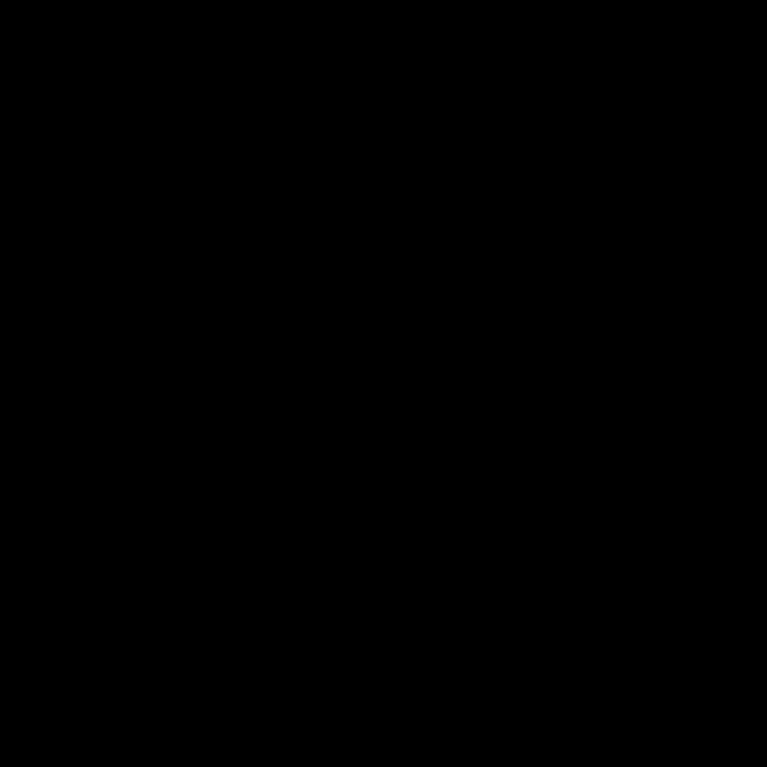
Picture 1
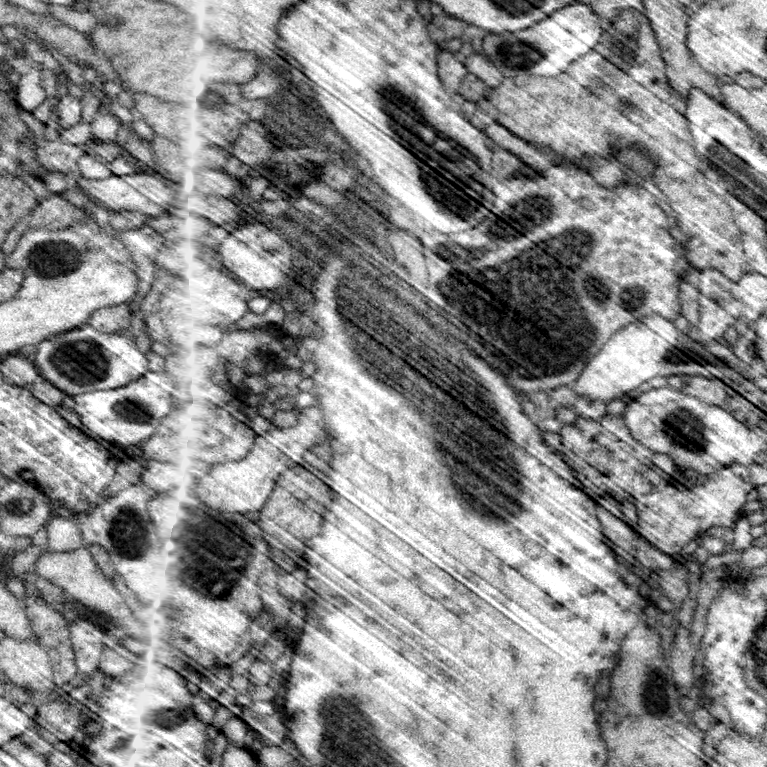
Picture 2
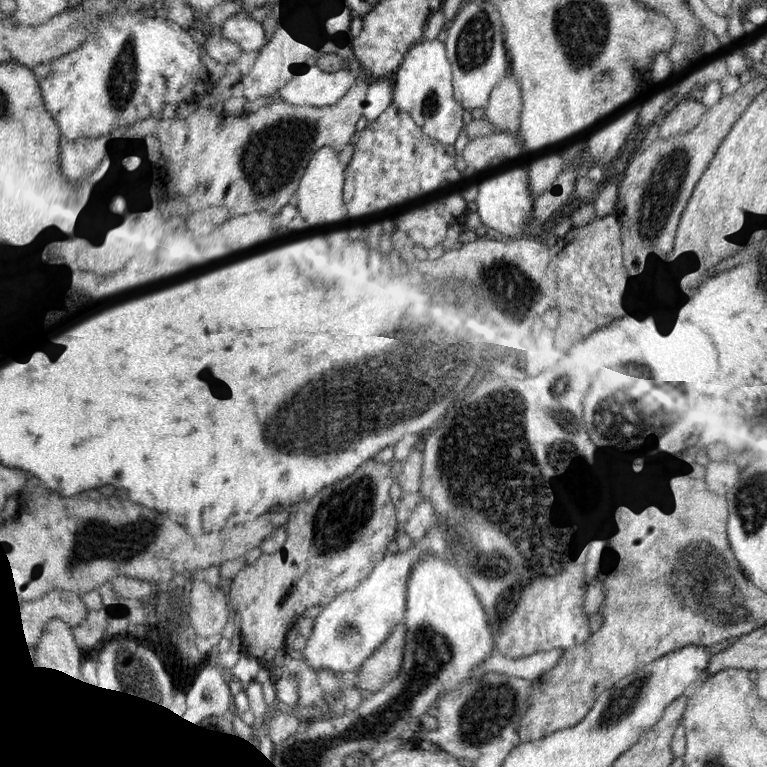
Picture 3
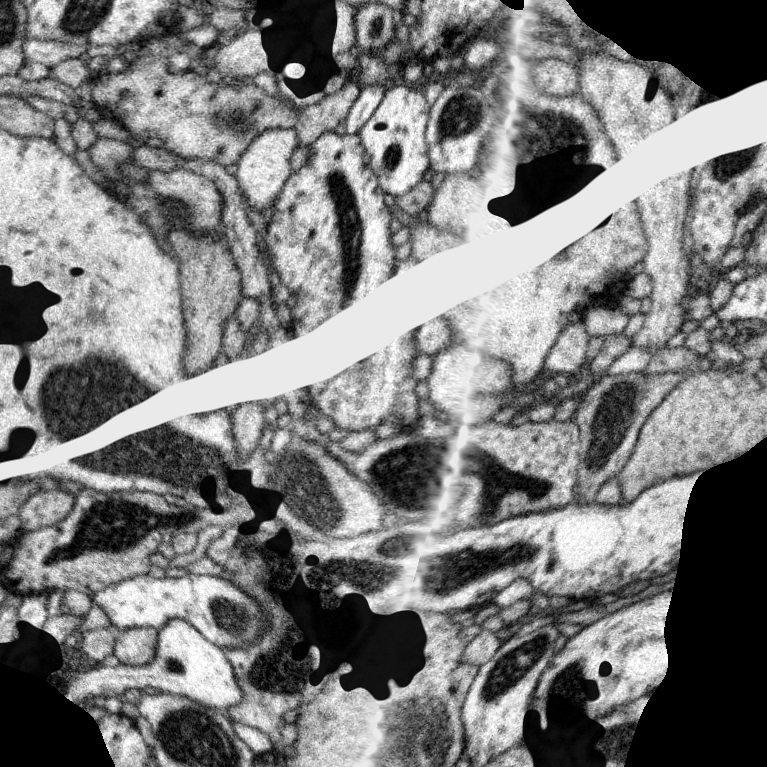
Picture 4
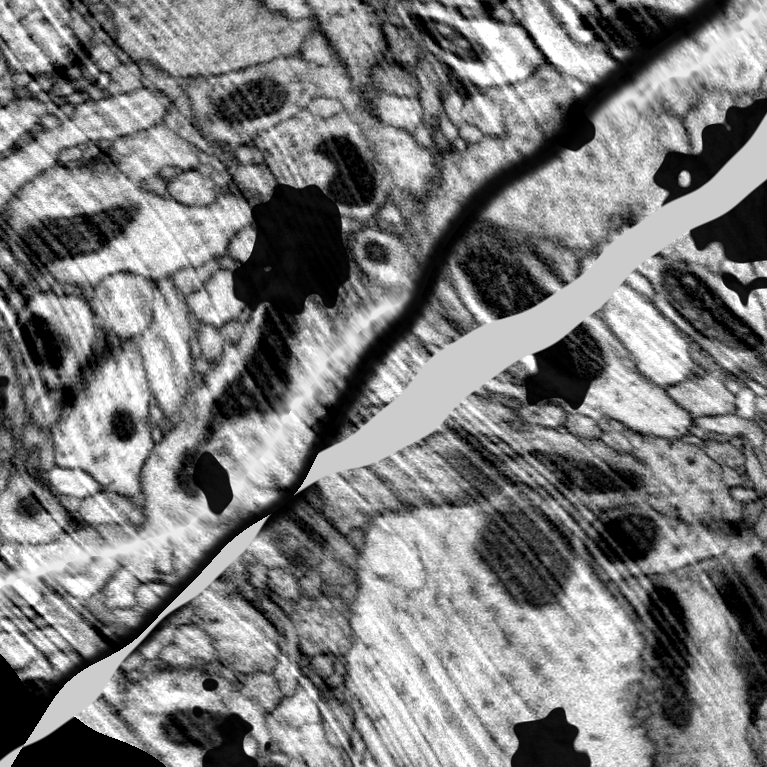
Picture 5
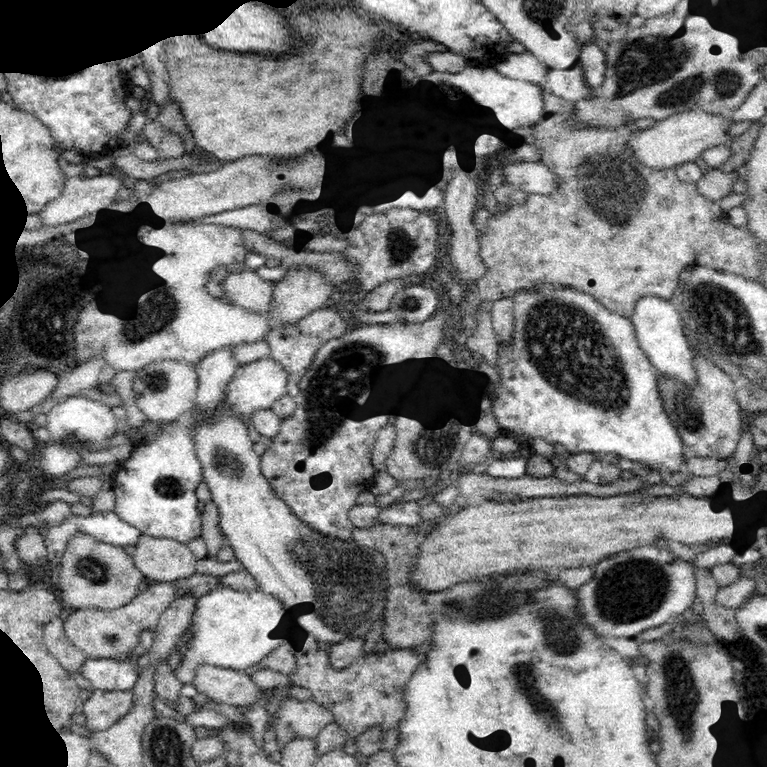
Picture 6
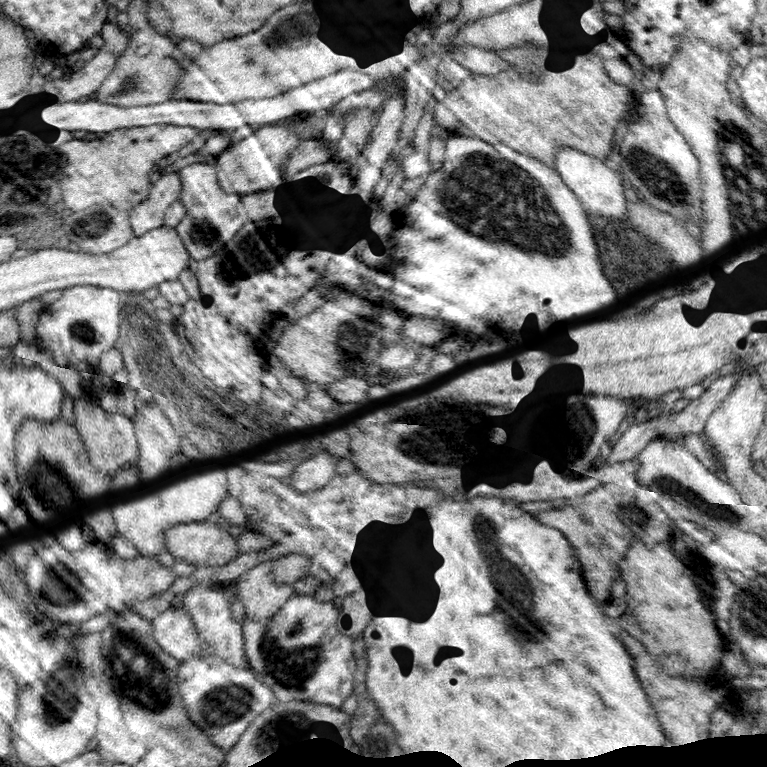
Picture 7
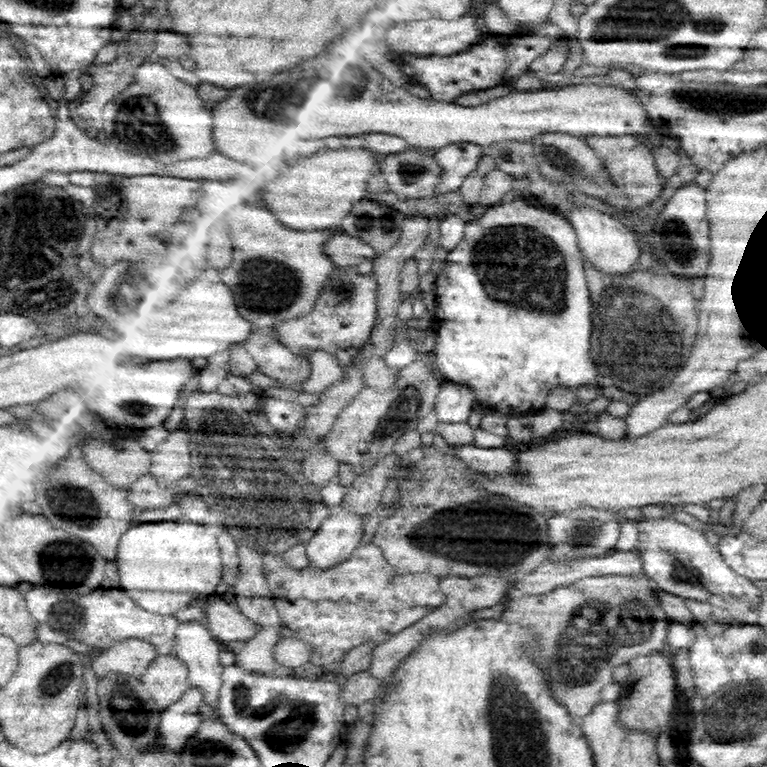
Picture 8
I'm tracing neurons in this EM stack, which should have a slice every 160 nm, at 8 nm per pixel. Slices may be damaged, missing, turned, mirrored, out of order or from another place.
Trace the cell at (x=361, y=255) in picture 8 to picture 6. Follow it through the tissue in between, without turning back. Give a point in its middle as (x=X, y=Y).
(x=327, y=324)

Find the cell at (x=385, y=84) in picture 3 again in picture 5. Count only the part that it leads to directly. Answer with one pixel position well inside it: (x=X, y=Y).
(x=77, y=484)

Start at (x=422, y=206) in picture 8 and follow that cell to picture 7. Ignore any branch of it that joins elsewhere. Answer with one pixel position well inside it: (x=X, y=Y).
(x=304, y=156)

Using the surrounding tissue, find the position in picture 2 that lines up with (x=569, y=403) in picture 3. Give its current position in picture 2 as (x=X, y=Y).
(x=438, y=233)

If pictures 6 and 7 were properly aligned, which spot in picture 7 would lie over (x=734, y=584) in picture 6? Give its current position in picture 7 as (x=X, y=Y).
(x=657, y=435)

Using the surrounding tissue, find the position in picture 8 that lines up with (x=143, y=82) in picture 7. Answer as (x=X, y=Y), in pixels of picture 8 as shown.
(x=147, y=118)

